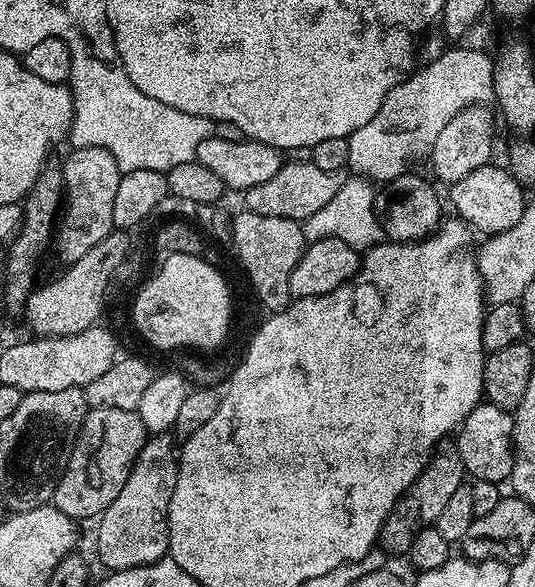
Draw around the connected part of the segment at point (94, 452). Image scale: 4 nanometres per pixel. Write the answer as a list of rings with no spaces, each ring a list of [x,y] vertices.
[[[92,407],[78,424],[79,436],[75,444],[70,444],[69,454],[65,459],[65,466],[62,468],[59,481],[55,485],[53,505],[61,513],[65,513],[71,519],[82,521],[82,519],[94,520],[102,515],[103,511],[111,504],[113,497],[121,493],[121,485],[129,477],[137,457],[141,453],[145,442],[143,422],[140,421],[135,411],[125,409],[105,409],[104,407]]]

